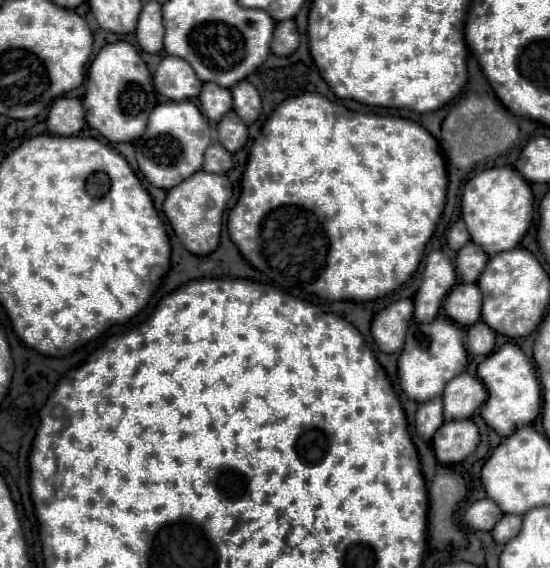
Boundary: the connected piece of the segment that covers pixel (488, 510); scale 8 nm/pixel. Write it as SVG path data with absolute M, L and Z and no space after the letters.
M483 498L469 506L469 510L465 512L465 522L475 530L493 530L501 516L503 512L497 508L497 504L489 498Z

